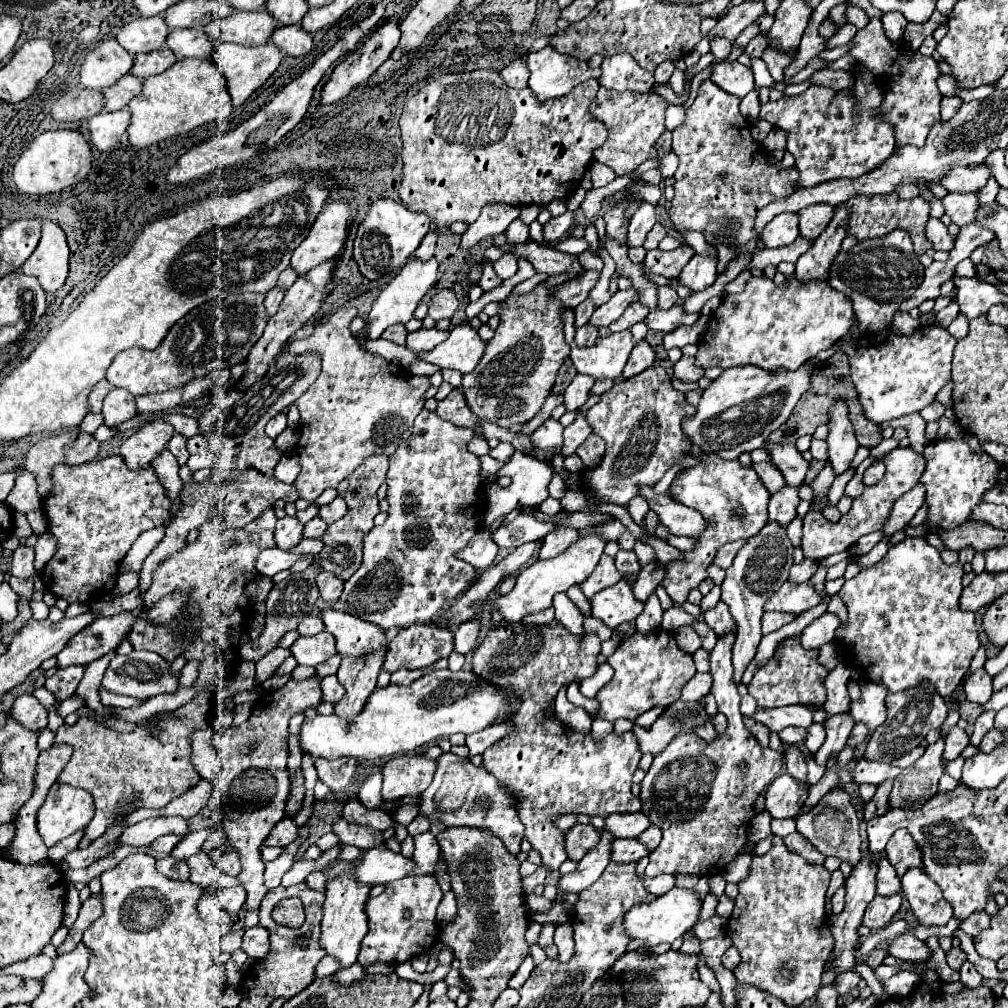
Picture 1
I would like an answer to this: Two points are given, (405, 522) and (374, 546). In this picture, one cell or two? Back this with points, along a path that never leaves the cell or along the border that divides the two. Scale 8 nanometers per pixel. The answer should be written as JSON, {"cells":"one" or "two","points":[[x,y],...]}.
{"cells":"one","points":[[385,528]]}

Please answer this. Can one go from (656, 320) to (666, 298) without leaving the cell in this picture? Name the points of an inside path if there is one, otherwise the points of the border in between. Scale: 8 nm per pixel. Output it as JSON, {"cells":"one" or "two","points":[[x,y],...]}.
{"cells":"two","points":[[656,309],[669,310],[670,308],[675,307],[677,305]]}

